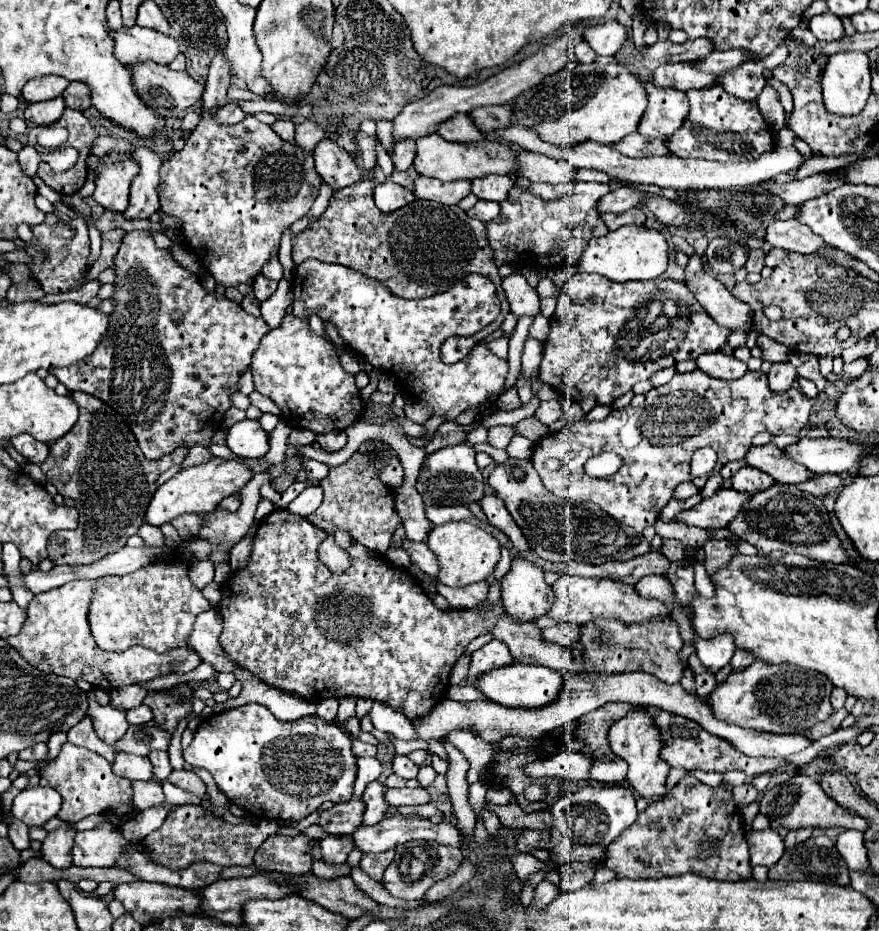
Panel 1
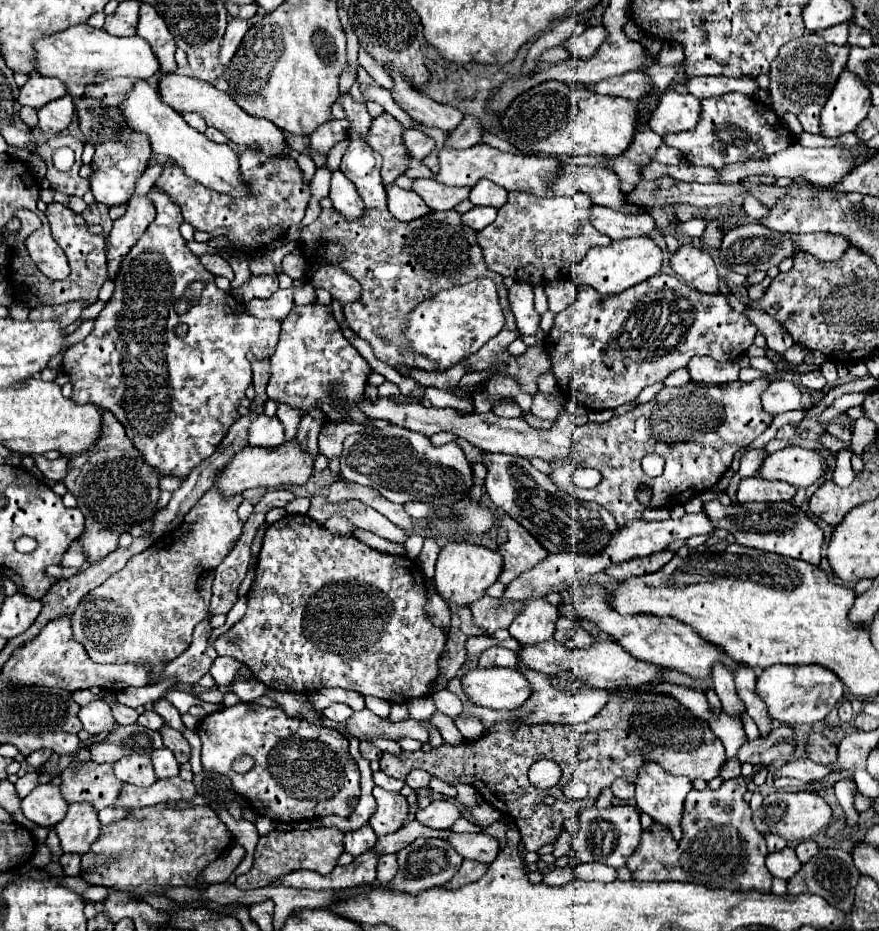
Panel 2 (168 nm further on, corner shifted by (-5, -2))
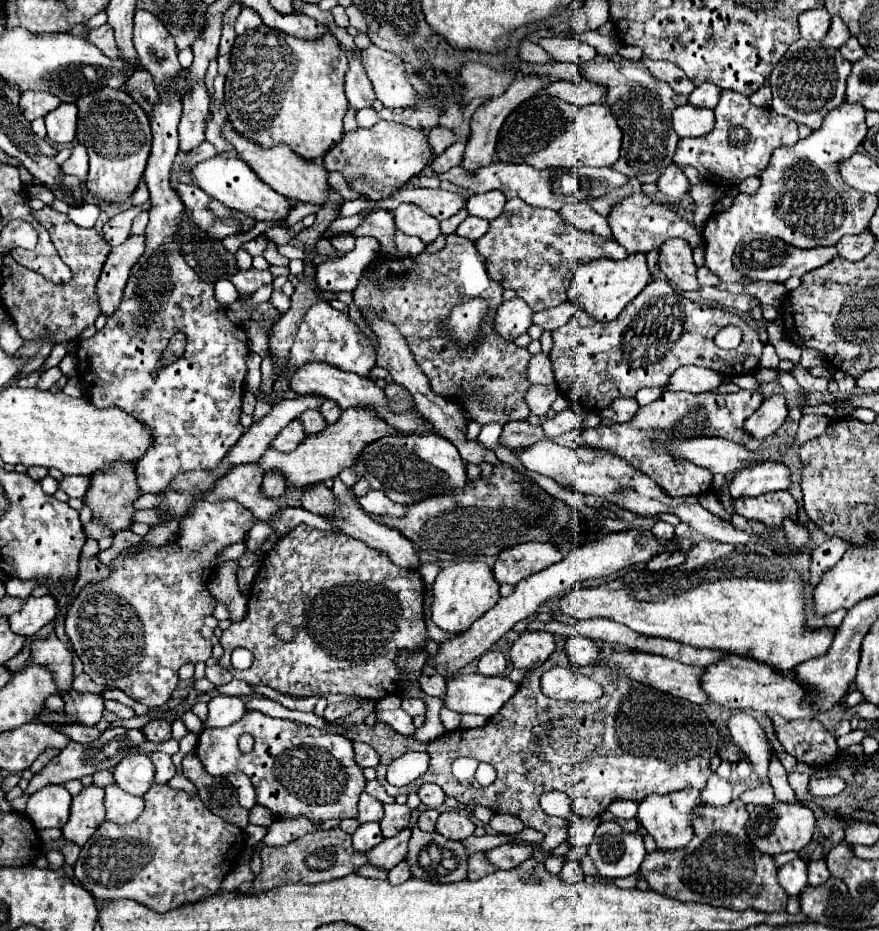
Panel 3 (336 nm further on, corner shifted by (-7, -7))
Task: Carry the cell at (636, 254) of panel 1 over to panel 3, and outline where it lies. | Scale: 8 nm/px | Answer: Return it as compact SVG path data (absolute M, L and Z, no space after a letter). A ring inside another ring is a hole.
M629 255L623 261L597 259L593 263L587 263L585 267L577 267L567 295L571 303L575 303L581 311L585 311L595 321L609 323L617 319L617 315L621 315L621 311L643 291L649 279L651 275L647 271L645 255Z

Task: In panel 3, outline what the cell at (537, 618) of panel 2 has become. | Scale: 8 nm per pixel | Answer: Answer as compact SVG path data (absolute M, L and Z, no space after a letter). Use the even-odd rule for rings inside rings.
M525 631L511 647L511 667L535 671L555 651L555 639L545 631Z

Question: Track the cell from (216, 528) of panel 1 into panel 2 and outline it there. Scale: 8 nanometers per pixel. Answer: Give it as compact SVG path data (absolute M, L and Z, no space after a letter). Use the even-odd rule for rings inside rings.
M207 490L201 500L187 512L183 524L167 534L165 538L157 540L145 552L129 558L127 566L113 576L109 576L101 586L93 588L75 608L75 638L85 646L87 654L99 664L121 664L121 662L135 662L135 658L147 658L151 662L151 680L159 676L159 670L179 654L183 654L193 638L193 630L199 622L209 618L209 608L205 606L203 596L197 590L197 580L203 572L215 570L225 556L233 550L237 540L243 532L243 522L237 516L237 506L243 498L237 494L231 502L223 502L215 490Z

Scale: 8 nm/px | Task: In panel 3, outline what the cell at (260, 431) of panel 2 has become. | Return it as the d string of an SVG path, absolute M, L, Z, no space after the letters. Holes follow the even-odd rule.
M295 419L293 423L289 423L289 425L275 437L275 441L271 443L271 447L277 449L277 451L281 451L281 453L291 453L291 451L297 449L297 445L301 445L301 443L305 441L305 437L307 437L307 433L305 433L301 421Z

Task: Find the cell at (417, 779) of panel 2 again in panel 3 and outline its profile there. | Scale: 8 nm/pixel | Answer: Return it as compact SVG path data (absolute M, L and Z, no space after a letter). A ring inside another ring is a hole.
M433 783L421 785L421 789L419 789L417 795L419 795L419 799L421 799L429 809L437 809L437 807L441 807L443 801L445 801L445 793L441 791L439 785L433 785Z

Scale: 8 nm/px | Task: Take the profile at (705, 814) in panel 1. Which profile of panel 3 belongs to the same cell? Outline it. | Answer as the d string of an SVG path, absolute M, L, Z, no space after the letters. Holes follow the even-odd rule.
M735 799L725 807L705 805L693 819L695 835L687 849L681 851L653 851L641 865L643 879L653 891L677 901L709 903L713 907L725 907L735 911L761 911L781 913L787 907L787 895L777 883L777 865L771 855L765 855L749 843L745 835L747 823L745 803Z

